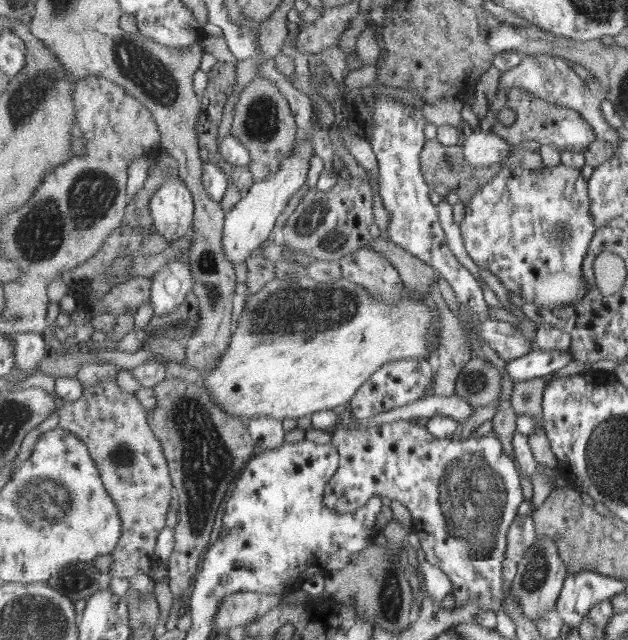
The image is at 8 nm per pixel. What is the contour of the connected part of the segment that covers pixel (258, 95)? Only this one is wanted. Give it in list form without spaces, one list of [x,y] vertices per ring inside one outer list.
[[[255,76],[238,96],[231,132],[242,140],[251,153],[249,169],[253,182],[265,182],[267,178],[271,178],[294,149],[299,128],[287,101],[273,84],[273,80],[265,80],[261,76]]]

